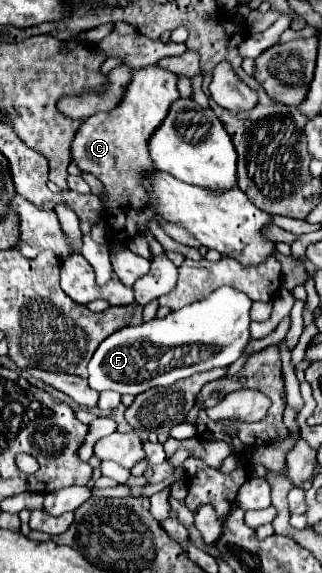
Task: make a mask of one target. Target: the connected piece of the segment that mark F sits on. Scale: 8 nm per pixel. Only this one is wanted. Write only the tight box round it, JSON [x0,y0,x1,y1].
[89,286,253,396]

